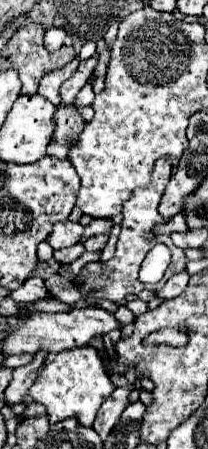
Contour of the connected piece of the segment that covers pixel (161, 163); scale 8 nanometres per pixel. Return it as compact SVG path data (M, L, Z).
M167 157L157 159L157 163L153 165L153 179L151 179L151 183L147 187L137 187L137 191L133 191L133 195L125 201L125 207L121 209L123 221L121 221L121 233L119 233L119 239L117 239L117 251L115 251L113 259L109 259L107 263L89 263L89 265L85 265L83 271L73 279L75 289L79 289L85 295L93 295L93 297L99 297L99 299L109 299L109 301L123 301L127 295L141 293L143 283L139 283L139 279L137 279L139 267L141 267L141 261L145 259L145 255L157 243L167 245L169 251L171 251L171 263L169 263L169 267L167 267L167 271L165 271L165 275L161 279L161 285L165 285L165 281L171 275L175 275L179 271L185 271L187 257L185 257L183 249L173 245L169 235L157 235L151 241L145 239L145 235L153 229L153 225L165 223L165 219L157 213L157 205L161 201L161 195L163 195L167 183L169 183L169 177L171 177L171 161Z

